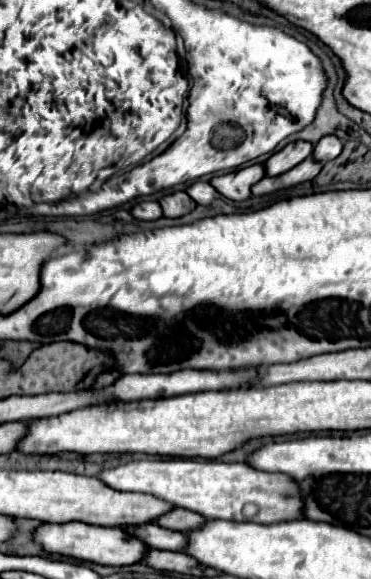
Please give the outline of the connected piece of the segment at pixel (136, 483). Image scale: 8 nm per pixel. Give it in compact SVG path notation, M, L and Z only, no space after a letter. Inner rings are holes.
M171 458L171 460L131 460L111 470L103 470L99 480L115 490L127 492L145 492L161 500L167 500L179 508L193 510L209 520L239 520L243 522L243 506L257 504L259 512L253 522L259 524L277 524L291 522L303 516L301 490L295 480L287 474L269 474L255 470L249 464L227 464L217 460L189 460L189 458Z

